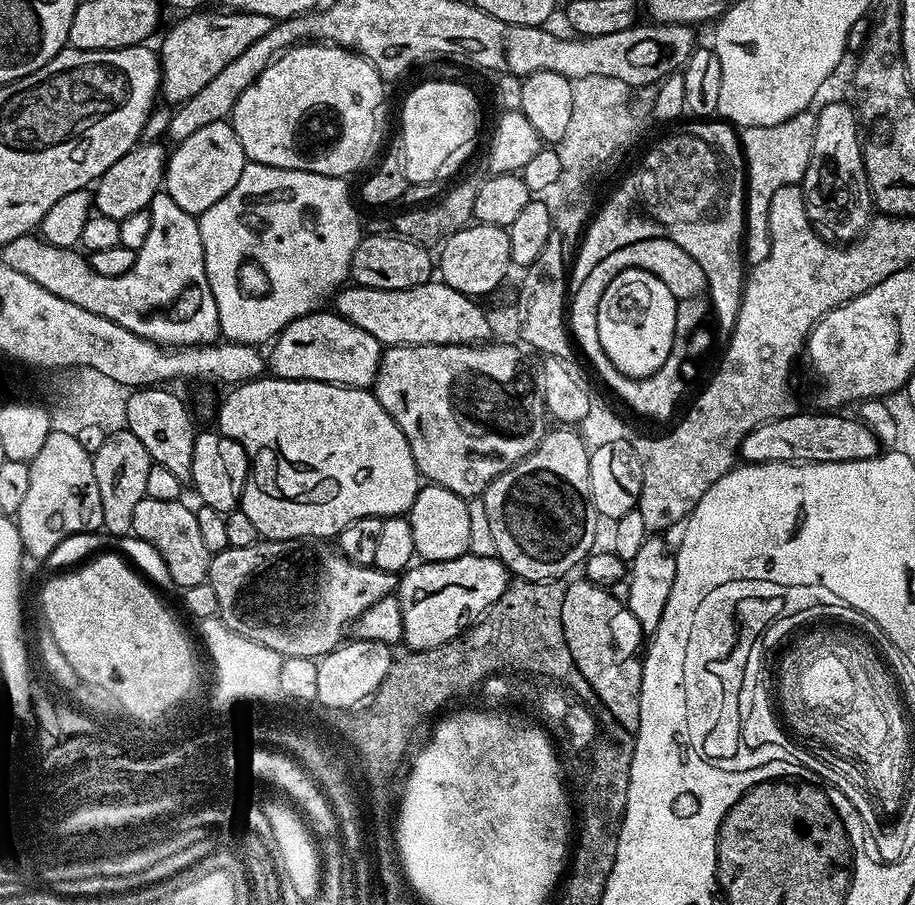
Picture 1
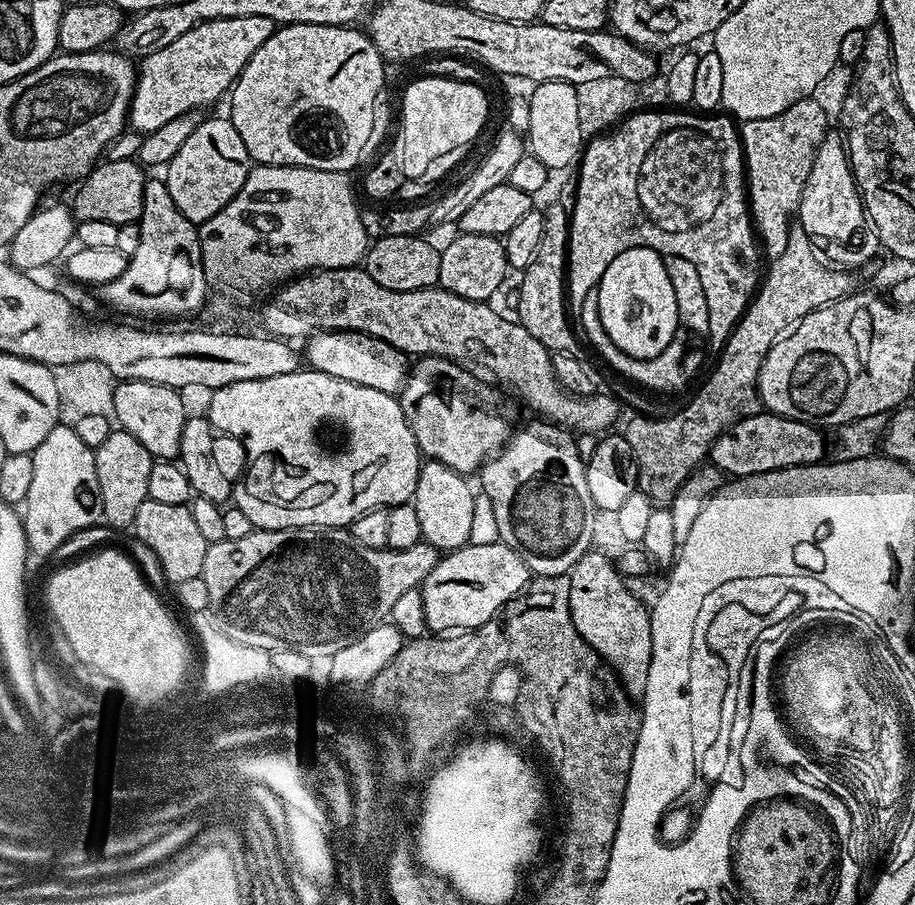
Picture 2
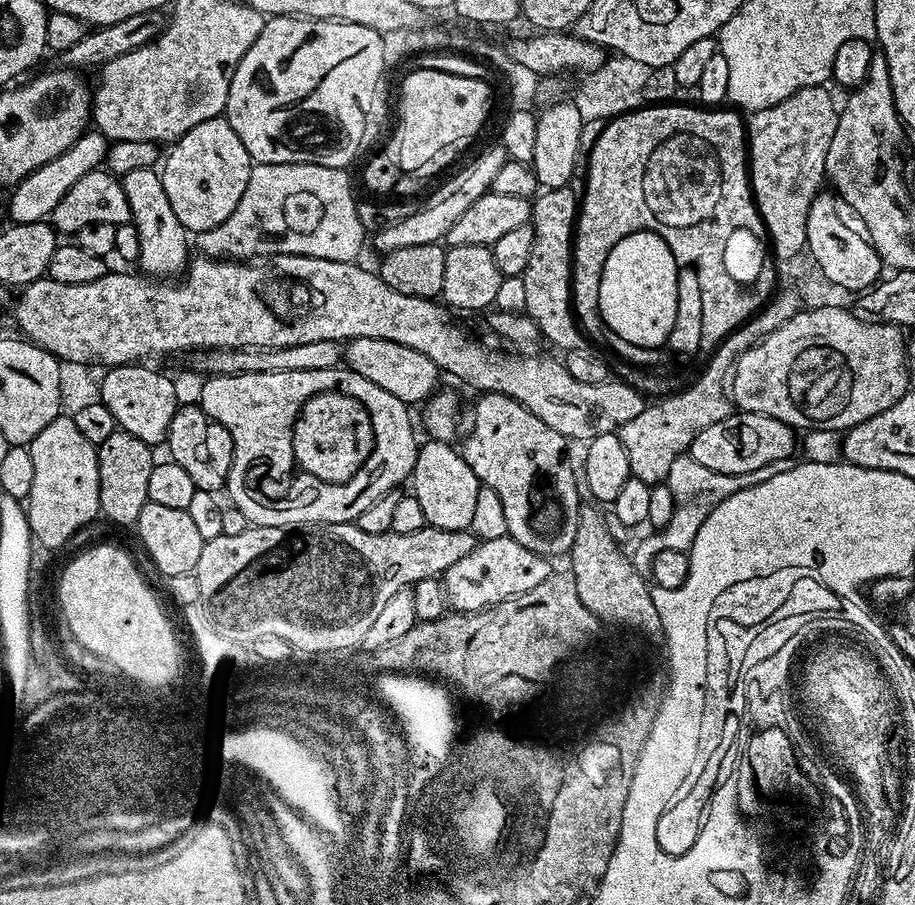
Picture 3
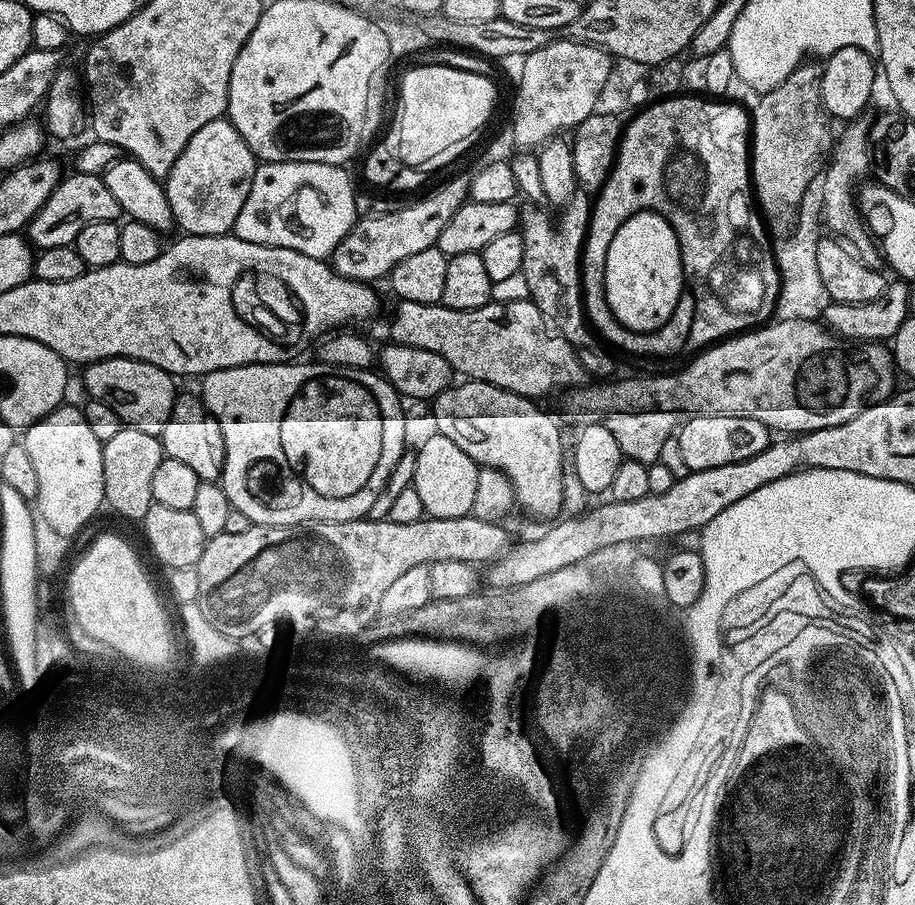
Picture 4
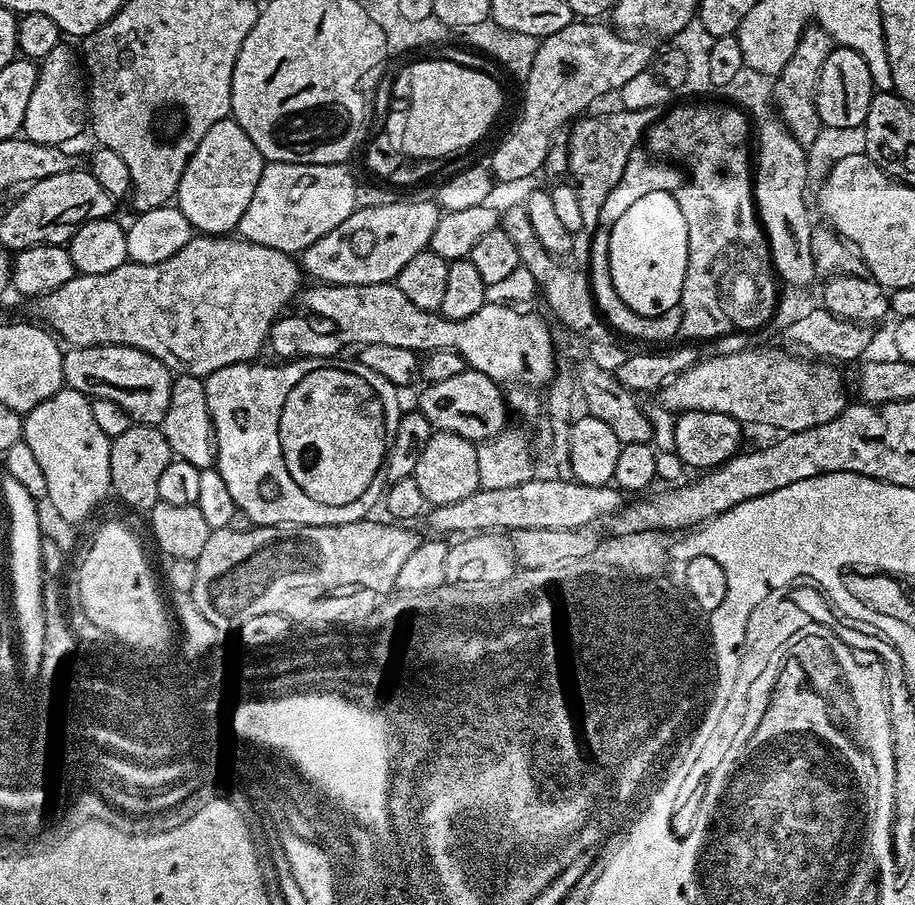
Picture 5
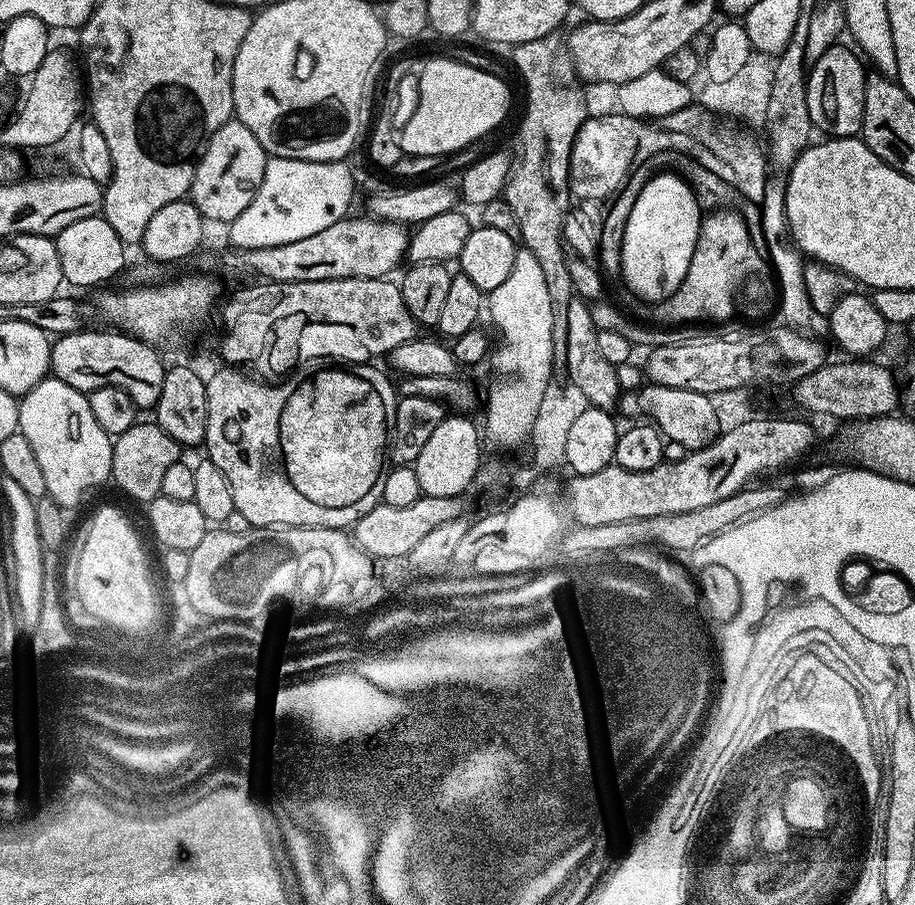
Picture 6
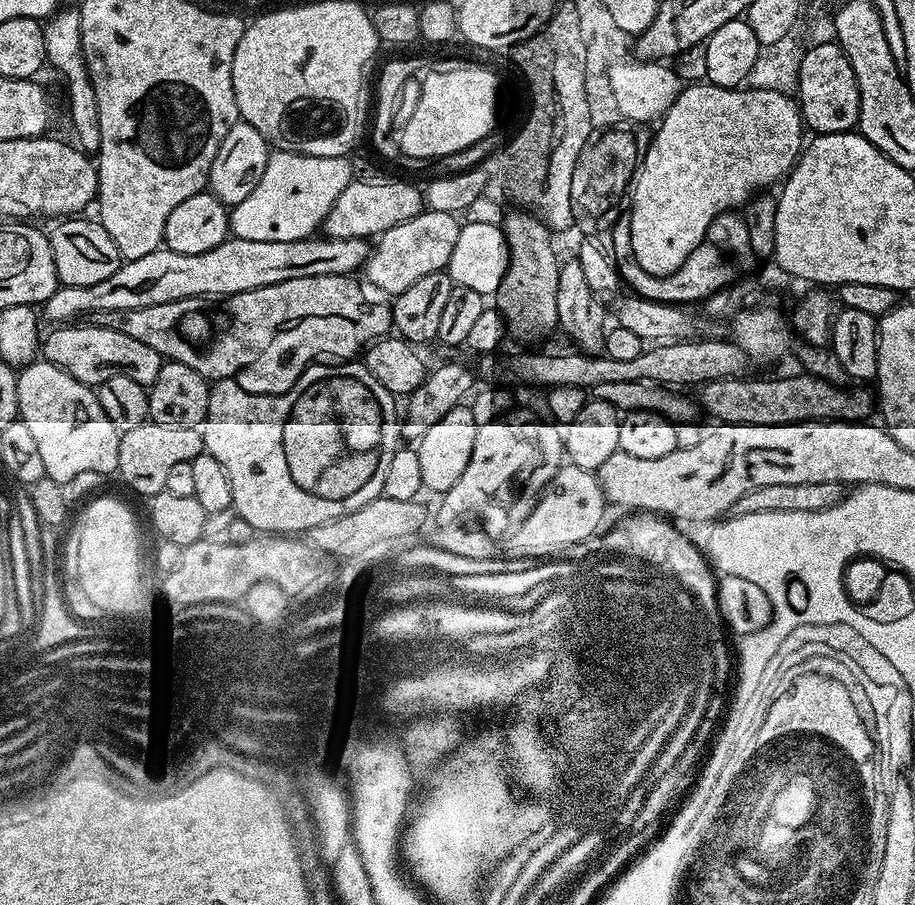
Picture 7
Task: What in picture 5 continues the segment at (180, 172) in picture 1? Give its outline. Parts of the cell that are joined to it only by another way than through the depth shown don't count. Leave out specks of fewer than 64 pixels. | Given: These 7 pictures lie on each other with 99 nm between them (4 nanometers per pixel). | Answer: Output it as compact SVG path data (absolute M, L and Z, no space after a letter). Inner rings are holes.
M231 118L214 122L202 142L198 142L190 162L186 162L186 170L182 170L182 182L178 182L174 197L175 207L186 214L197 233L209 236L231 233L231 228L232 231L239 229L242 214L246 214L246 206L250 206L250 198L258 190L265 163L264 155L250 142L240 124Z

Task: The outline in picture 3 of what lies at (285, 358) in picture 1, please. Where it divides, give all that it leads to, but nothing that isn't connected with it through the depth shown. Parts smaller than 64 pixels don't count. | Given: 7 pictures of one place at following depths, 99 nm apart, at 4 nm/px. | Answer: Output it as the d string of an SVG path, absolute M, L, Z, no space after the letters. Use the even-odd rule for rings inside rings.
M382 338L349 340L342 356L353 372L362 374L362 378L374 382L374 386L382 386L382 390L394 394L394 398L409 406L419 405L437 391L436 379L442 376L440 369L426 358L426 354L418 354L418 350L410 350L410 346L386 342Z

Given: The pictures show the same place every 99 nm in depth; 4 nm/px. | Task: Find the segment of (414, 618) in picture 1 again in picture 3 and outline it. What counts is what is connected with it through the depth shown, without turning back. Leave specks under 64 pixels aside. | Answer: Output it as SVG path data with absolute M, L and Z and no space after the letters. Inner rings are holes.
M509 535L493 540L480 540L476 548L466 554L466 558L454 562L454 566L444 572L444 595L447 603L457 613L480 612L502 603L503 600L533 590L534 586L548 579L548 564L549 557L534 554L534 550L526 550L526 546L514 542Z

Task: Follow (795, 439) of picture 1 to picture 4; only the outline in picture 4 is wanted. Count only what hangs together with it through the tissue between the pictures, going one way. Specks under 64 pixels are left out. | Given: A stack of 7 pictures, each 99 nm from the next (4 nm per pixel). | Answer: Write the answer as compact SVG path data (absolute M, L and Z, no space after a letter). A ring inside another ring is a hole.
M701 413L691 415L681 430L678 430L678 451L682 466L687 471L701 472L714 469L715 466L732 465L756 457L772 442L771 429L754 418L742 418L734 415L714 415Z

